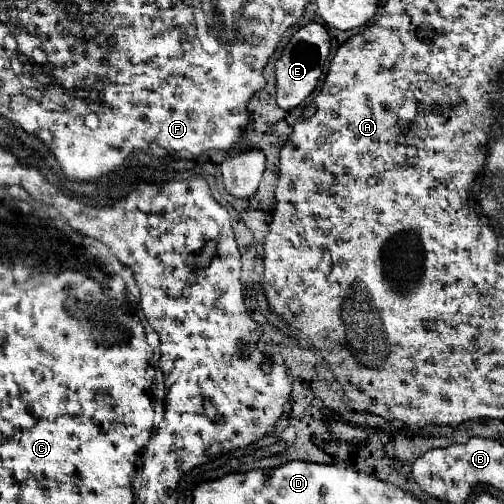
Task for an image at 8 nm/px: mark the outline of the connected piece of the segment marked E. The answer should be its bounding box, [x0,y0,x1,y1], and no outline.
[275,22,329,110]

